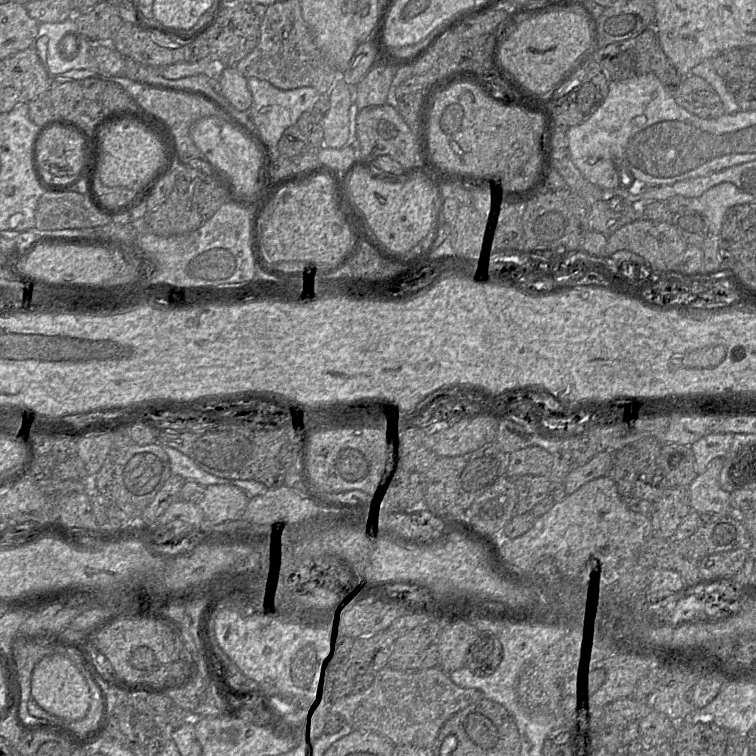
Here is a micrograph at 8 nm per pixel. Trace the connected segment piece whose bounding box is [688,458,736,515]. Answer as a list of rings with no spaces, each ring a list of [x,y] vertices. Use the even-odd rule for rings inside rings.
[[[723,458],[713,459],[706,471],[688,486],[691,509],[701,513],[714,512],[718,515],[736,515],[731,506],[731,493],[719,485],[719,476],[724,467]]]

